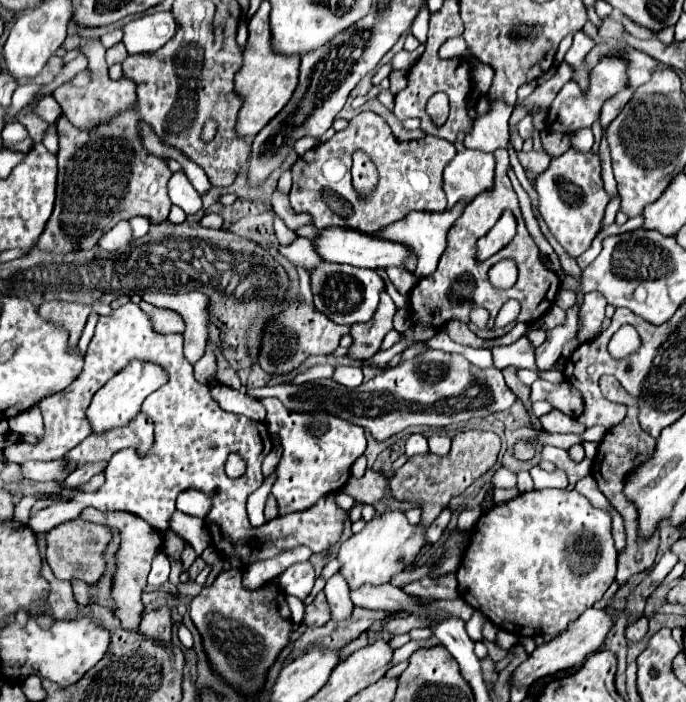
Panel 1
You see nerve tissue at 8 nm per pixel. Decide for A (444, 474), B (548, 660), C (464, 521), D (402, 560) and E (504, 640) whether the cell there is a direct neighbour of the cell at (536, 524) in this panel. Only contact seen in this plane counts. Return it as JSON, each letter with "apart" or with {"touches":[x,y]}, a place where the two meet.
{"A":"apart","B":{"touches":[573,622]},"C":{"touches":[475,522]},"D":"apart","E":{"touches":[509,632]}}

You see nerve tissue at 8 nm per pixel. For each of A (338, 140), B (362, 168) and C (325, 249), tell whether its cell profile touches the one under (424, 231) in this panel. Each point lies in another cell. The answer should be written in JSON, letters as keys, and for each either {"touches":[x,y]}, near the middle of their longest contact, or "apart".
{"A":{"touches":[408,215]},"B":"apart","C":{"touches":[395,241]}}

